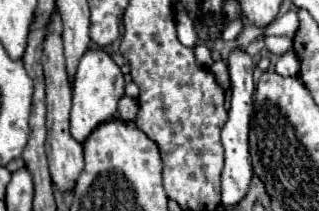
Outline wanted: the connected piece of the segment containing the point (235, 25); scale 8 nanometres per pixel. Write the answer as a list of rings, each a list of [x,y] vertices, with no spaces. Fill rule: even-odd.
[[[238,18],[238,20],[232,20],[224,30],[222,30],[222,40],[232,40],[234,36],[238,36],[240,32],[244,30],[244,22]]]

